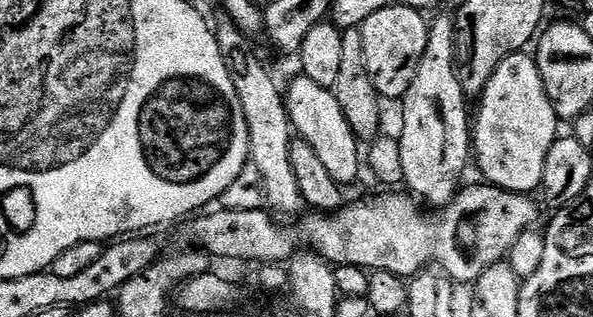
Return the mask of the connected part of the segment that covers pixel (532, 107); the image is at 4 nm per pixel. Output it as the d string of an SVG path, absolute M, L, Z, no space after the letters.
M522 52L520 54L512 54L507 56L507 60L503 60L503 64L499 64L499 68L495 68L495 72L491 76L491 80L487 80L487 86L483 88L479 95L477 110L475 106L475 121L471 126L471 150L475 155L475 166L481 169L481 174L486 183L491 186L498 186L501 190L509 190L512 194L532 195L534 192L540 191L541 181L543 180L543 164L547 164L547 152L551 152L551 144L559 136L559 119L553 108L551 108L551 100L547 96L547 92L543 88L543 76L539 76L539 68L537 67L536 57L532 53Z

